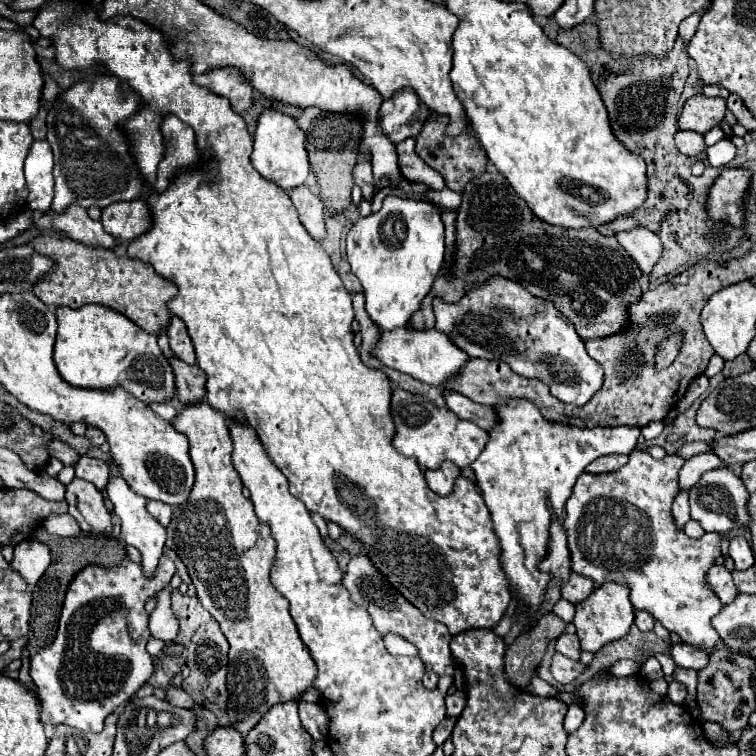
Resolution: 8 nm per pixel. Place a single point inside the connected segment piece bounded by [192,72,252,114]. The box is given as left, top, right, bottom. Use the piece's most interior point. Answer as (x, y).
(239, 92)

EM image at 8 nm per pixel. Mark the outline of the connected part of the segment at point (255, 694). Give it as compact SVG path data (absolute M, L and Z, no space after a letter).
M196 404L196 408L180 408L174 428L188 436L190 442L190 458L196 470L196 480L190 490L190 496L184 504L174 508L172 522L168 524L168 540L166 546L172 548L180 560L186 564L192 584L196 586L196 596L202 606L212 614L212 618L220 624L224 636L230 642L230 664L228 664L228 704L226 712L230 724L246 736L260 718L268 712L268 708L276 702L296 700L306 688L312 686L316 678L316 666L308 656L304 644L300 644L300 636L296 636L296 626L292 624L292 616L288 612L288 600L280 596L270 580L268 568L272 566L272 556L276 554L276 542L272 540L270 528L262 522L252 508L252 502L244 496L242 480L232 466L232 438L228 424L220 412L212 412L212 408L204 404Z

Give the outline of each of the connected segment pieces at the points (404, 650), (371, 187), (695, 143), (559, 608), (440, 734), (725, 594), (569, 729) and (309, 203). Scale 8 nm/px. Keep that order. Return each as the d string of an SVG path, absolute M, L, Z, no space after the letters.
M386 632L386 634L384 634L384 646L386 646L386 650L392 652L394 656L402 656L402 654L414 656L414 654L418 654L418 650L416 650L414 644L410 644L408 640L404 640L402 636L398 636L398 634L394 634L394 632Z
M368 154L362 156L362 158L358 160L358 164L354 166L354 182L362 188L364 200L372 198L372 194L376 192L376 182L374 182L374 176L372 176L372 166L370 166Z
M678 130L674 134L674 142L676 142L676 148L686 154L686 156L702 156L702 152L706 150L706 144L704 144L704 138L702 134L698 132L684 132L684 130Z
M564 598L554 606L554 614L558 616L558 618L562 618L564 622L572 622L572 618L574 618L574 606L572 604L568 604Z
M446 716L446 718L436 726L436 730L434 730L434 740L436 740L436 744L438 744L438 746L442 746L446 738L450 738L454 724L456 724L456 718Z
M712 566L710 570L708 570L708 574L706 574L706 584L708 584L708 588L718 596L718 600L722 602L722 604L728 604L728 602L732 602L734 598L736 598L736 594L738 594L738 590L736 590L736 586L734 586L734 582L732 582L732 574L724 568L724 566Z
M572 704L568 708L568 712L564 719L564 729L569 735L575 730L577 730L584 720L584 711L580 706Z
M306 186L292 190L290 198L292 198L292 202L298 210L300 222L304 224L308 234L320 242L326 234L324 232L324 204L320 202L320 198L316 194L312 194Z

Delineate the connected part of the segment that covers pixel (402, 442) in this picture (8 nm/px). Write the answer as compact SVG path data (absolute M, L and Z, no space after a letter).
M394 388L390 408L396 424L394 448L404 456L416 458L422 468L438 468L444 460L452 460L458 468L464 468L470 466L472 460L476 460L478 454L484 450L488 438L486 430L478 428L470 420L458 418L448 408L434 406L426 396L410 394L402 388Z

